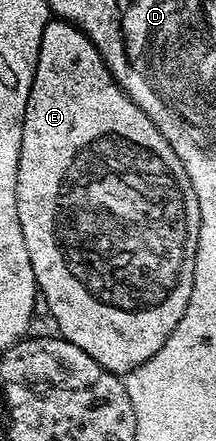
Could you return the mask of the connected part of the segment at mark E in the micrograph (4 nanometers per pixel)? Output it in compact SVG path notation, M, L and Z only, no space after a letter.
M59 19L49 20L46 31L42 31L41 37L42 47L38 51L36 74L34 75L34 83L30 87L30 99L26 103L26 115L22 123L22 151L18 159L18 179L16 180L18 223L22 223L22 239L26 239L26 251L30 251L30 267L34 267L34 279L38 286L39 296L42 298L43 304L44 301L48 304L48 309L52 312L52 317L56 320L57 327L60 328L57 329L59 336L66 338L70 343L74 343L74 347L82 347L82 351L86 351L86 355L90 355L90 359L94 359L94 363L98 363L106 371L117 375L127 375L131 369L136 369L142 363L146 363L146 359L154 356L158 351L158 347L162 347L162 343L166 343L166 339L170 339L174 327L178 327L178 319L182 319L182 315L190 303L190 291L194 283L194 263L198 260L196 255L198 231L200 230L198 195L194 195L194 187L190 183L190 175L186 175L186 167L182 167L182 159L178 159L178 155L174 155L174 147L170 147L170 143L166 143L162 131L158 131L158 127L154 127L154 123L150 123L146 111L142 111L138 107L138 103L134 103L124 94L120 84L112 78L112 72L106 67L98 47L94 47L92 40L78 26L71 25L69 21Z

